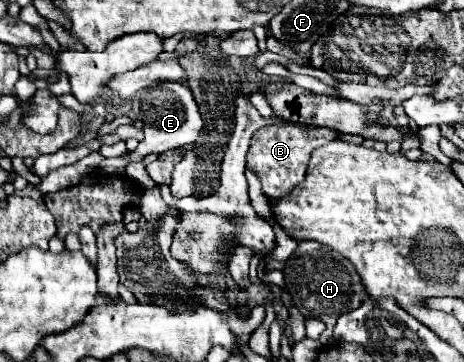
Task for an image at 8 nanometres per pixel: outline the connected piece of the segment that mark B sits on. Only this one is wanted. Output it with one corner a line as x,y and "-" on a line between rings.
264,126
252,138
252,144
248,150
248,166
254,172
258,172
262,180
262,190
268,198
282,198
296,184
304,180
304,172
306,172
312,150
328,144
334,138
336,138
336,130
330,130
330,128
300,130
292,126

